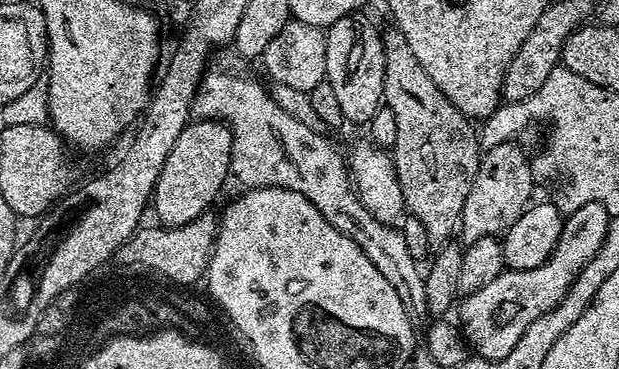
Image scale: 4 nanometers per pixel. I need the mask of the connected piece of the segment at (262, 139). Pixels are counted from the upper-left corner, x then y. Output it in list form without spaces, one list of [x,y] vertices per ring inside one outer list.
[[[208,72],[197,97],[193,100],[193,117],[224,121],[233,136],[233,158],[229,168],[234,178],[238,177],[245,187],[283,187],[299,191],[343,235],[355,239],[359,247],[379,267],[383,279],[395,287],[399,299],[403,299],[410,314],[426,312],[427,287],[419,262],[407,251],[400,228],[382,225],[379,219],[367,211],[353,187],[349,166],[328,140],[326,134],[316,134],[306,124],[287,115],[276,103],[270,90],[257,81],[236,77],[233,73]]]

